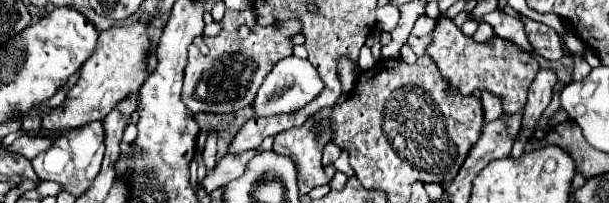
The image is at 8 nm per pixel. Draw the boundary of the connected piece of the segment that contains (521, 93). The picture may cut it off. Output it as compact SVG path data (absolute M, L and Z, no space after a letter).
M443 16L437 22L433 42L427 46L427 54L435 60L451 86L459 90L459 94L471 96L473 90L489 90L503 100L503 110L509 114L523 110L527 90L539 72L539 64L529 52L521 52L517 46L511 46L511 42L499 36L489 42L477 44L473 42L473 38L463 36L461 30Z

